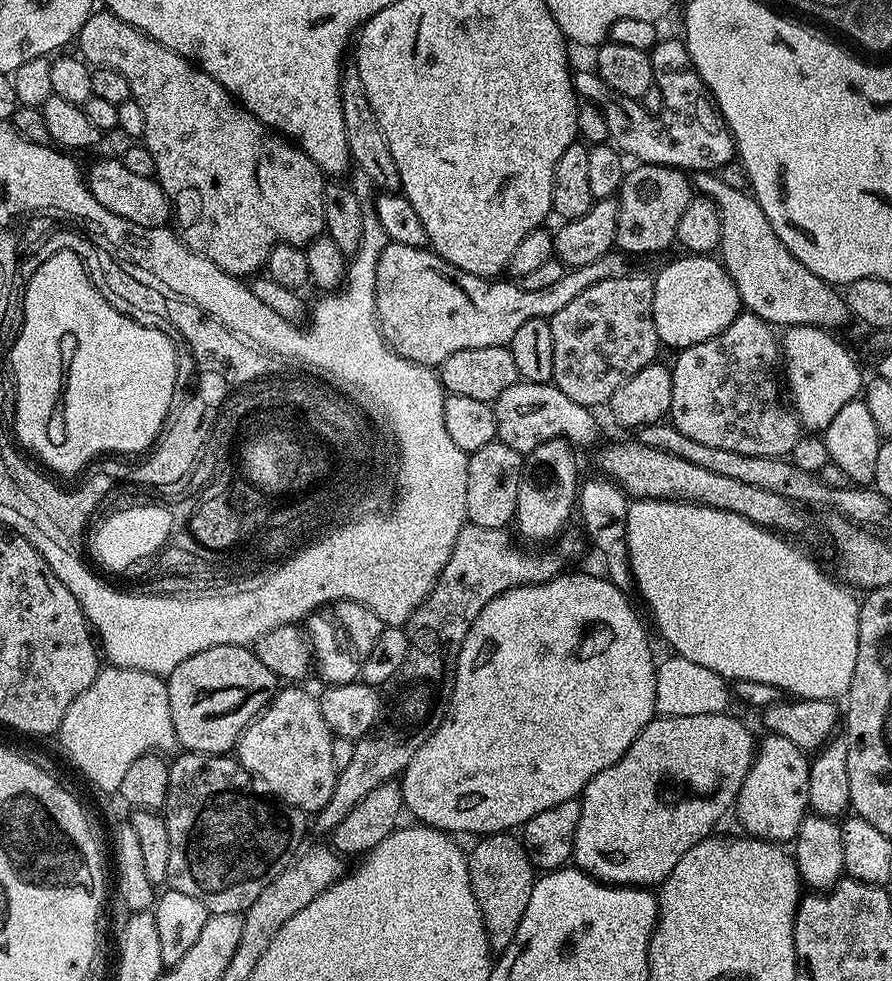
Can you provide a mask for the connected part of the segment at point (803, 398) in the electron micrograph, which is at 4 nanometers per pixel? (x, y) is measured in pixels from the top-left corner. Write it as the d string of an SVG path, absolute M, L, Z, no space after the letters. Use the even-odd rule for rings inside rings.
M794 325L785 327L782 332L782 372L786 377L787 391L788 388L792 391L791 407L805 429L828 428L838 410L842 410L846 402L857 399L862 392L860 368L855 358L832 336L835 335L831 331L814 325Z

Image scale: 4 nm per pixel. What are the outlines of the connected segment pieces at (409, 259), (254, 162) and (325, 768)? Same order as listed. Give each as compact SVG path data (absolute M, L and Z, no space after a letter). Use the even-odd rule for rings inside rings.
M388 243L381 251L378 259L377 286L376 286L376 312L377 322L380 324L381 334L384 335L389 346L410 362L438 366L450 358L450 354L458 354L458 350L474 350L486 346L503 348L511 345L514 334L518 329L530 322L530 318L551 320L558 310L564 309L582 290L590 290L590 286L598 286L598 282L606 282L610 278L622 278L629 275L629 257L619 250L602 254L595 262L586 266L568 268L550 286L543 290L526 290L523 283L513 282L508 278L485 278L475 276L450 262L446 262L437 252L428 248L415 248L401 244Z
M107 10L93 11L91 16L86 18L78 37L79 55L83 57L89 65L118 70L126 82L130 82L132 99L142 106L142 114L146 118L146 130L142 137L145 148L154 154L154 166L156 167L155 179L159 180L162 190L168 195L168 203L172 205L172 216L174 217L174 231L180 238L180 243L186 245L190 250L194 250L200 256L210 258L214 266L226 270L231 276L241 278L251 277L259 273L267 265L270 250L279 244L299 244L307 246L311 244L315 236L324 232L324 211L322 210L322 198L324 197L324 185L326 183L325 173L320 171L320 167L310 159L306 153L297 148L287 136L279 133L274 128L269 128L263 124L252 112L249 112L236 97L226 91L220 83L210 74L206 74L201 68L187 60L184 56L179 56L174 50L162 46L154 38L150 38L145 32L140 32L134 26L122 22L118 17Z
M284 686L277 691L272 701L248 723L236 744L234 755L248 775L259 783L261 780L275 799L300 808L306 814L315 814L322 810L322 806L326 806L326 802L330 802L338 769L334 766L334 754L330 751L333 735L326 726L326 718L322 718L320 701L300 687L304 686Z

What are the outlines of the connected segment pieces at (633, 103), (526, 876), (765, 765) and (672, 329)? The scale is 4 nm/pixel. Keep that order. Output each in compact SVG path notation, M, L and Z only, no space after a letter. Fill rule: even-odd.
M657 39L650 55L652 58L652 82L658 86L658 90L662 90L664 99L662 114L657 116L650 115L641 101L626 98L622 94L618 94L618 90L606 86L606 82L602 82L595 71L577 71L575 73L574 83L577 97L583 98L587 103L597 104L602 110L602 114L606 118L609 141L614 145L616 151L625 157L633 156L633 161L642 164L667 164L670 168L687 170L692 174L695 172L715 173L733 163L736 156L736 144L732 141L732 132L725 124L724 119L720 117L720 109L717 108L712 95L704 87L702 78L693 68L683 39Z
M490 832L475 842L476 849L468 856L470 882L474 898L482 910L488 945L493 953L499 954L510 946L510 942L514 942L518 922L522 922L522 914L526 914L534 883L534 865L523 839L512 832Z
M775 734L765 735L765 740L759 741L756 757L752 759L750 770L746 774L746 780L742 782L742 790L738 790L734 805L734 816L740 819L743 831L749 837L766 840L769 842L795 841L798 830L802 826L805 816L809 815L808 791L810 790L810 763L809 757L790 738L784 738Z
M680 254L677 260L670 261L660 273L655 273L654 279L654 326L665 349L679 350L694 346L698 342L706 342L722 334L722 330L726 330L730 322L734 322L734 318L742 311L738 288L715 255Z

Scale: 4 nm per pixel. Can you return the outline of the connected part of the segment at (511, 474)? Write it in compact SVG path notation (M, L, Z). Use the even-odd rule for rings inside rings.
M499 442L484 445L469 455L466 474L467 523L507 529L515 521L518 486L526 474L524 462L522 453Z

